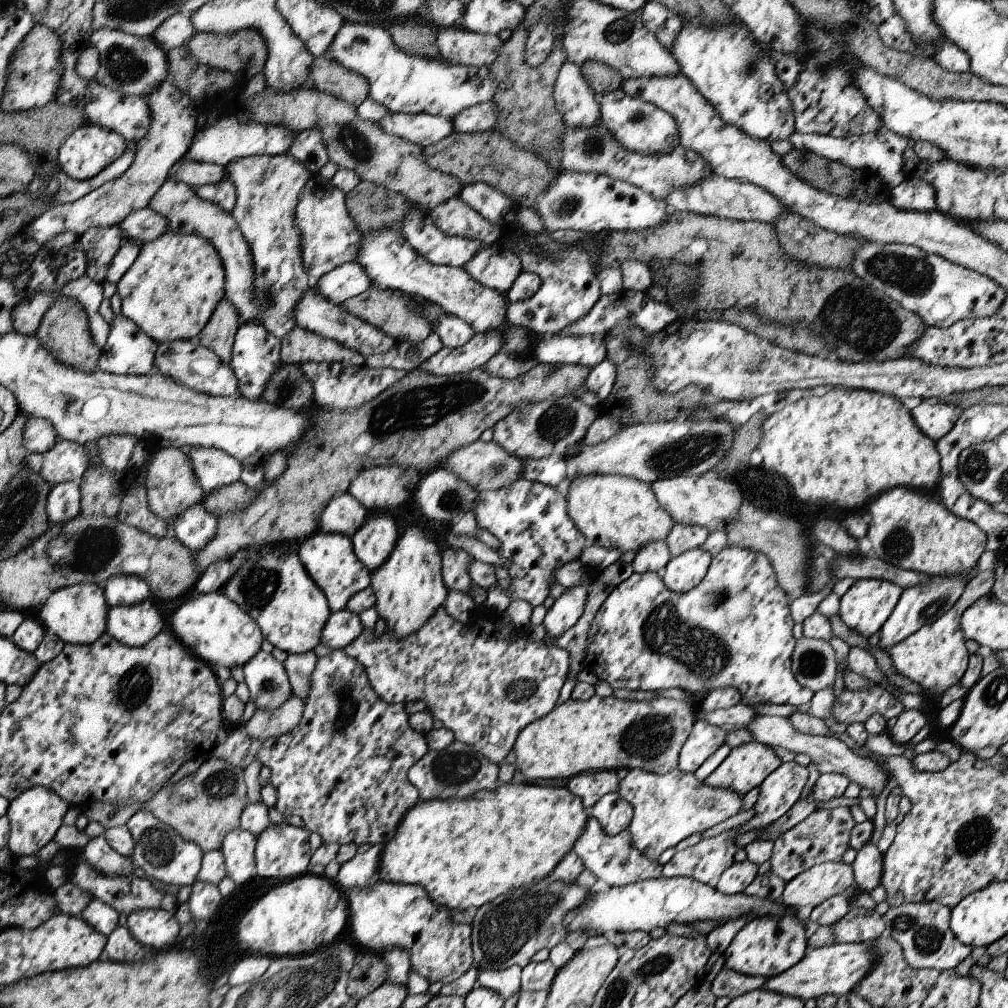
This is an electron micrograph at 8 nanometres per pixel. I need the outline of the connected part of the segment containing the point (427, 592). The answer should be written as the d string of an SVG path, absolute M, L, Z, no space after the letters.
M409 526L399 537L388 560L378 570L371 572L371 587L376 596L378 616L386 622L388 634L394 634L394 638L410 636L412 632L420 630L448 598L442 578L440 549L424 536L418 526Z

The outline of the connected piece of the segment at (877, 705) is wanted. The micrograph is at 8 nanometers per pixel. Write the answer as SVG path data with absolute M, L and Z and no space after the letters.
M880 685L856 691L846 687L833 705L830 717L847 725L854 722L865 723L874 714L881 714L888 721L890 718L898 718L905 710L902 702Z

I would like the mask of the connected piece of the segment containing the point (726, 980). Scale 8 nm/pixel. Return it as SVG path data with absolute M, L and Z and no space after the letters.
M724 968L722 972L716 975L711 983L711 991L716 995L716 998L726 996L730 1000L738 998L756 989L762 989L762 986L766 984L767 978L761 976L746 976L739 972L734 972L731 968Z

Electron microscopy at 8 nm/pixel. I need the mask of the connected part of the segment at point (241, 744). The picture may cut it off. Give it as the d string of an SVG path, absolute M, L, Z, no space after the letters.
M333 650L328 656L324 658L317 657L316 668L312 672L312 682L310 682L310 692L308 696L304 698L304 714L302 714L302 722L298 722L298 726L294 726L294 730L280 738L268 738L264 742L260 740L254 740L254 738L248 738L244 724L238 727L229 726L222 732L220 740L216 742L216 748L212 752L212 757L220 758L224 761L228 761L228 764L232 766L238 766L238 768L245 769L254 760L262 762L262 766L268 766L271 770L270 783L276 787L277 790L277 801L275 804L276 810L286 816L300 816L304 826L308 828L309 832L316 832L320 834L323 842L326 844L344 844L354 843L356 846L362 846L362 844L374 844L374 845L385 845L392 840L392 836L396 834L396 828L398 824L402 822L404 814L414 808L416 803L420 800L420 795L416 786L410 784L407 774L409 768L418 762L428 751L428 745L426 737L421 732L416 732L410 726L409 714L406 713L405 705L400 703L388 704L384 702L377 694L372 690L371 681L367 677L367 669L364 668L363 664L360 664L355 658L348 656L347 653L342 650Z

